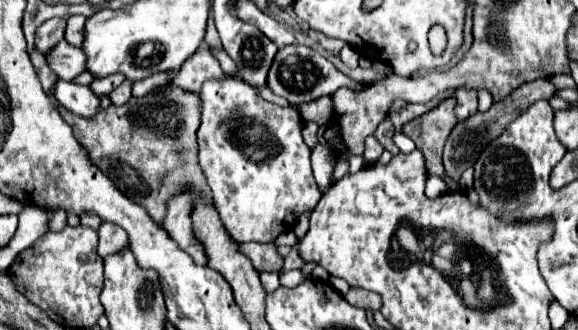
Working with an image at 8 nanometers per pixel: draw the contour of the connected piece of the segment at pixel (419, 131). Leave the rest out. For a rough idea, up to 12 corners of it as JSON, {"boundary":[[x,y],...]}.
{"boundary":[[455,97],[401,127],[425,157],[427,173],[459,187],[441,163],[445,137],[457,125]]}

